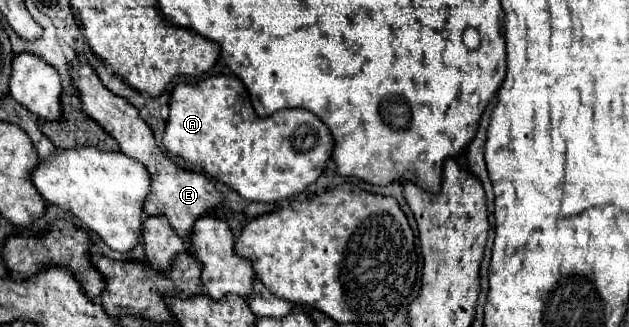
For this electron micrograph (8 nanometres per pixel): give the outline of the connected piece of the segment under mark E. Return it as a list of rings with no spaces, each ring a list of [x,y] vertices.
[[[79,56],[79,68],[73,68],[71,76],[79,90],[83,110],[117,140],[123,154],[127,154],[133,160],[139,160],[149,170],[153,188],[151,188],[149,198],[145,200],[145,214],[147,216],[165,216],[169,220],[169,224],[175,228],[175,232],[183,240],[187,240],[191,236],[195,222],[201,216],[213,214],[213,210],[217,208],[217,204],[221,204],[225,200],[225,196],[203,174],[181,168],[175,162],[171,162],[169,158],[165,158],[165,154],[155,144],[151,128],[139,116],[137,108],[129,100],[109,92],[105,88],[105,84],[101,84],[101,78],[97,76],[97,72],[93,72],[93,66],[87,62],[85,56]]]

